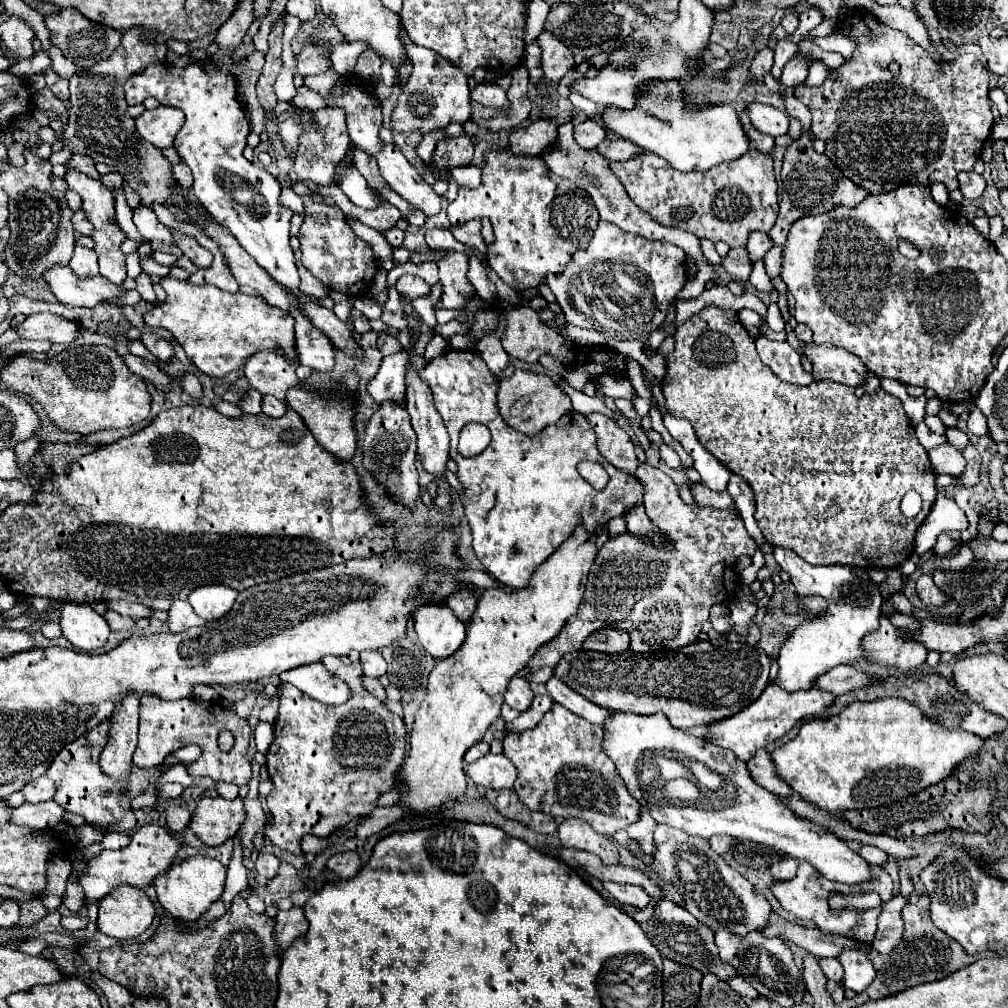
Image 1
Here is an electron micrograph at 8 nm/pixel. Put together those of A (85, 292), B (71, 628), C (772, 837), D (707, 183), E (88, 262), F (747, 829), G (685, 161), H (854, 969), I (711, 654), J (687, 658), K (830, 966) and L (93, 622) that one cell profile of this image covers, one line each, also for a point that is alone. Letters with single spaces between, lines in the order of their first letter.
A
B L
C F
D
E
G
H
I J
K

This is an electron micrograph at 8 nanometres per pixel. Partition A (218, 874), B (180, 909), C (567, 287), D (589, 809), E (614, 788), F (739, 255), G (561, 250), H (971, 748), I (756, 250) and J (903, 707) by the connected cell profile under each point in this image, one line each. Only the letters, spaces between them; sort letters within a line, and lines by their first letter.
A B
C
D E
F
G
H J
I

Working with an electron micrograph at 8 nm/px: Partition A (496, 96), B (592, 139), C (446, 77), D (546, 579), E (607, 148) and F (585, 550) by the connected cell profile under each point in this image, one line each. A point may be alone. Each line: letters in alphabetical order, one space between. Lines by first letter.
A
B
C
D F
E

